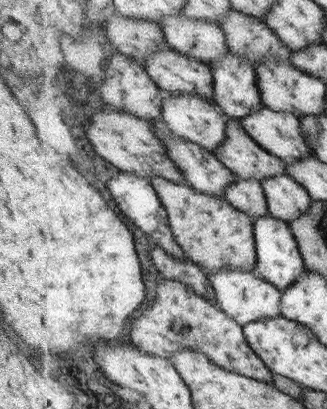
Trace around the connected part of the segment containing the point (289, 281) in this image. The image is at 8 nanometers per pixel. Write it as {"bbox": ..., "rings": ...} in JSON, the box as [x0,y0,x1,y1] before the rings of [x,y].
{"bbox":[255,216,307,291],"rings":[[[261,216],[257,218],[255,234],[258,240],[258,266],[257,272],[262,277],[272,282],[282,291],[288,290],[307,271],[306,259],[303,256],[302,249],[295,236],[294,229],[286,220],[270,216]]]}

